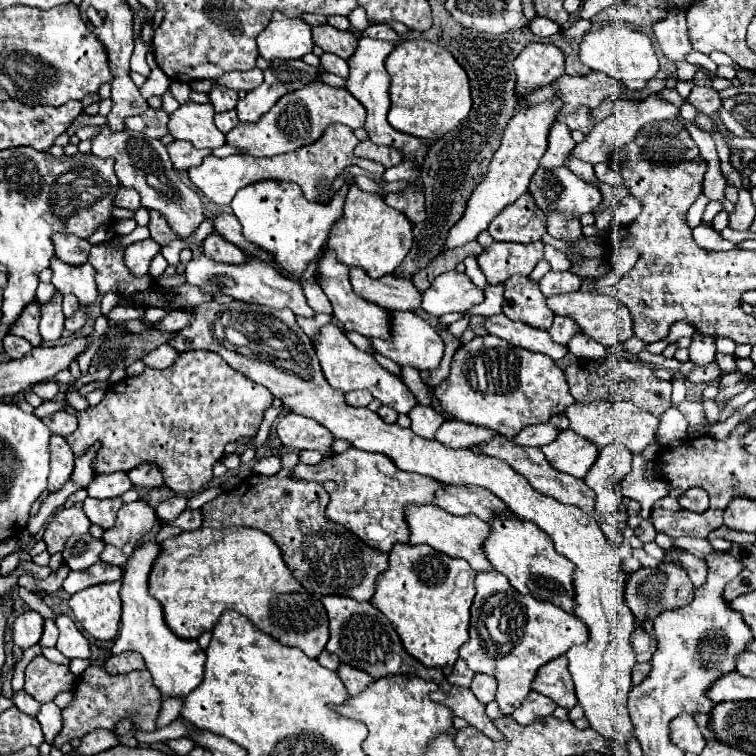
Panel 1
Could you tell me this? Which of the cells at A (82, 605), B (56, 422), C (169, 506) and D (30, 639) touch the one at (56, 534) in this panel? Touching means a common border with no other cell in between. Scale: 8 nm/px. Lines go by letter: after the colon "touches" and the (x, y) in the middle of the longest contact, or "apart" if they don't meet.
A: apart
B: apart
C: apart
D: apart

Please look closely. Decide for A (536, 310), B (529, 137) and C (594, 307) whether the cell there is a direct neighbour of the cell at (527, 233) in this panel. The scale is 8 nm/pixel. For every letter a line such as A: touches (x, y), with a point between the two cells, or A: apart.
A: apart
B: touches (505, 207)
C: apart

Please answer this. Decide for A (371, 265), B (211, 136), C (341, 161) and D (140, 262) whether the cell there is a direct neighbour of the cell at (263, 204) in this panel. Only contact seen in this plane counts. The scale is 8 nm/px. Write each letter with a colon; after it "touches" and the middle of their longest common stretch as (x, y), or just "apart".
A: touches (337, 218)
B: apart
C: touches (278, 180)
D: apart

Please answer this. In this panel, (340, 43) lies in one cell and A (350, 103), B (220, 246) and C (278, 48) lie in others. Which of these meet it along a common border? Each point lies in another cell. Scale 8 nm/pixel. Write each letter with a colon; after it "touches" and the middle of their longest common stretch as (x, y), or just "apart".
A: apart
B: apart
C: touches (312, 37)

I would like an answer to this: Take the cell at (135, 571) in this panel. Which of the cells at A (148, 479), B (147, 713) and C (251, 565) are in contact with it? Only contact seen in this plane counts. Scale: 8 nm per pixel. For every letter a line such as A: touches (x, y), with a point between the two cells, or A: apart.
A: apart
B: touches (153, 682)
C: touches (160, 603)

